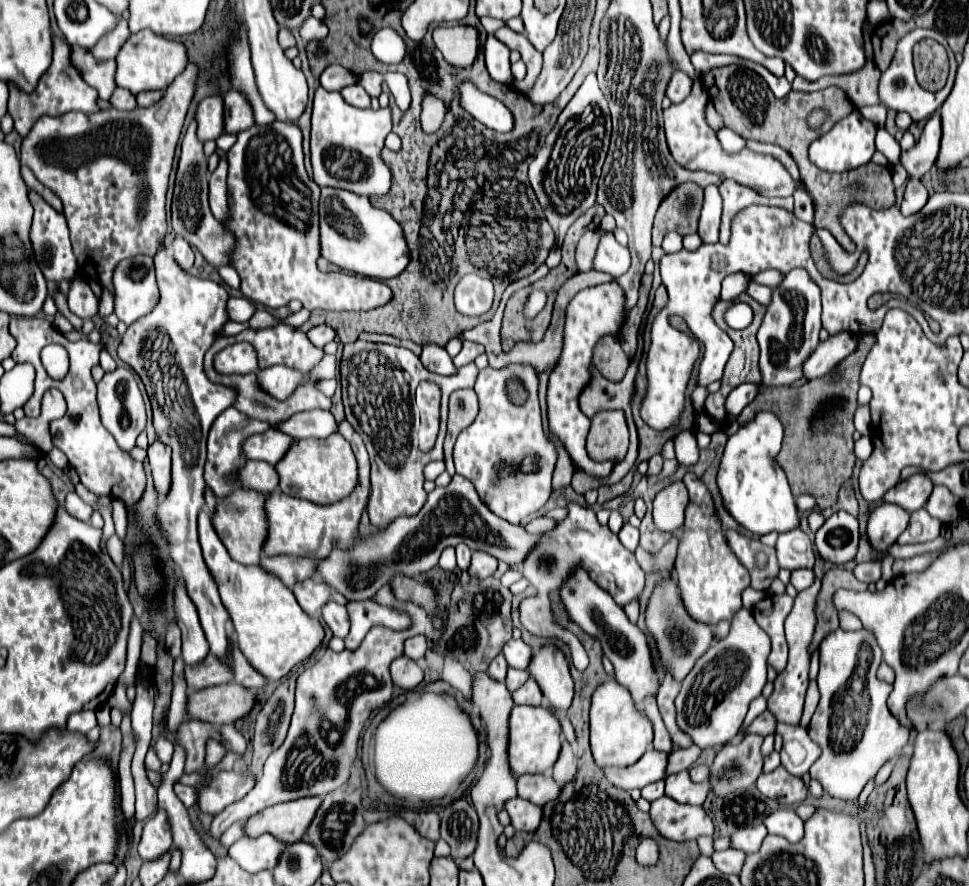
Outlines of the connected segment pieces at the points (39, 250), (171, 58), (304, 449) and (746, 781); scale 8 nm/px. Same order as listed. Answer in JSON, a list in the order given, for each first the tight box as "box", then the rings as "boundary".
[{"box":[29,190,77,282],"boundary":[[[29,190],[29,198],[35,208],[35,216],[33,216],[33,224],[31,224],[31,244],[33,244],[33,252],[39,262],[39,268],[43,270],[43,276],[53,282],[73,278],[73,274],[77,272],[77,258],[75,258],[71,242],[69,242],[69,230],[67,230],[65,216],[55,212],[35,190]]]},{"box":[115,30,189,94],"boundary":[[[143,30],[143,32],[131,34],[129,40],[123,44],[117,56],[115,82],[117,86],[127,88],[133,94],[139,94],[143,90],[165,90],[175,80],[175,76],[179,76],[185,70],[187,62],[189,62],[187,48],[183,42],[169,40],[151,30]]]},{"box":[275,432,359,506],"boundary":[[[339,432],[331,434],[331,438],[327,440],[297,440],[283,456],[283,460],[275,464],[275,468],[281,478],[279,488],[283,490],[283,494],[303,498],[321,506],[335,504],[347,498],[359,484],[355,454],[351,450],[351,444]]]},{"box":[709,734,763,796],"boundary":[[[749,734],[743,738],[743,742],[727,744],[717,752],[709,776],[711,790],[717,796],[727,796],[735,790],[743,790],[759,778],[763,768],[759,750],[761,742],[763,736]]]}]

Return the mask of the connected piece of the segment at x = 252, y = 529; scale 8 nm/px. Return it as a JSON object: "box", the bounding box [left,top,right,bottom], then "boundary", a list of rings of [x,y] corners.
{"box":[211,490,267,564],"boundary":[[[239,490],[227,496],[225,500],[219,500],[217,512],[211,518],[221,542],[229,550],[231,558],[239,564],[259,564],[263,542],[267,540],[267,512],[265,512],[265,494],[259,494],[257,490]]]}

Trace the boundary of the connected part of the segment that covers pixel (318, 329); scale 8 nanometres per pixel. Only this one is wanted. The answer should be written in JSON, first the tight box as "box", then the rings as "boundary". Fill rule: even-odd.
{"box":[307,326,335,348],"boundary":[[[315,326],[315,328],[311,328],[311,330],[307,332],[307,336],[309,336],[309,340],[311,340],[317,348],[323,348],[325,344],[333,342],[335,330],[331,330],[329,326]]]}

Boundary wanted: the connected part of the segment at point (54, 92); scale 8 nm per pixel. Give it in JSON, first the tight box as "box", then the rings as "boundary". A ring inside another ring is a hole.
{"box":[9,38,101,136],"boundary":[[[53,38],[53,64],[49,66],[49,70],[41,76],[37,88],[33,94],[25,94],[25,92],[19,92],[17,88],[9,88],[11,94],[9,94],[9,114],[13,116],[15,120],[15,130],[21,134],[21,136],[27,136],[31,126],[43,116],[61,116],[65,112],[71,112],[71,110],[79,110],[83,114],[95,114],[95,110],[101,110],[99,104],[97,104],[97,90],[87,86],[87,82],[83,82],[81,74],[73,68],[70,60],[70,47],[67,46],[65,40],[61,38]]]}

